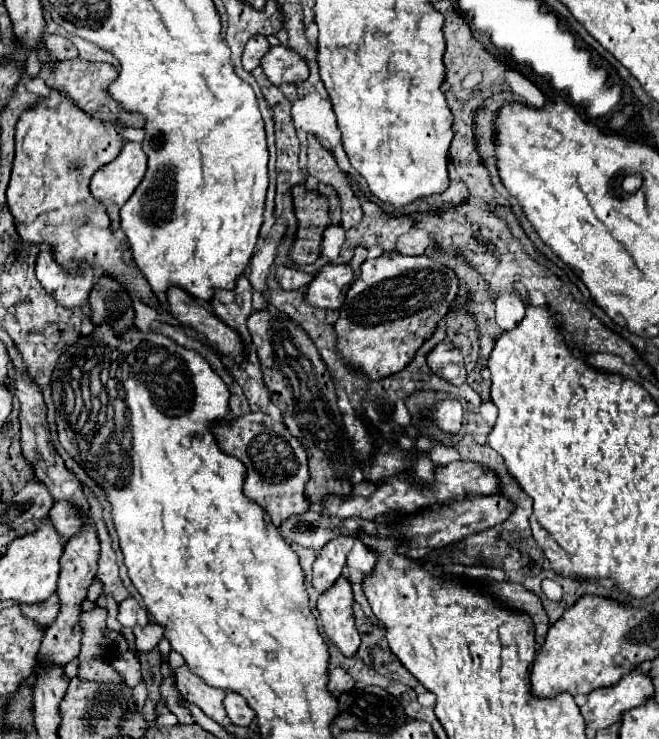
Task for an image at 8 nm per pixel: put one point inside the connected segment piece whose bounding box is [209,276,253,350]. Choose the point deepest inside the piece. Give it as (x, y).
(233, 306)

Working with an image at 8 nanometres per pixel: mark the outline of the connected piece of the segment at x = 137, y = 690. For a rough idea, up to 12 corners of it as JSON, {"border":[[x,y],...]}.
{"border":[[142,681],[132,689],[134,710],[140,712],[147,700]]}

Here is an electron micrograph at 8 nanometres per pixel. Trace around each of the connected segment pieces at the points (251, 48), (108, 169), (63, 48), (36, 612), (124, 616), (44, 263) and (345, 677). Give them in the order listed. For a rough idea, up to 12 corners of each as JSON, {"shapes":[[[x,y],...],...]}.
{"shapes":[[[253,36],[243,50],[243,68],[253,72],[269,44]],[[141,144],[91,176],[91,194],[123,206],[145,176]],[[45,34],[51,60],[79,56],[69,38]],[[57,594],[43,604],[25,604],[21,612],[47,628],[61,610]],[[133,598],[119,604],[123,626],[147,626],[149,618]],[[49,250],[35,272],[45,292],[61,306],[89,302],[91,268],[67,272]],[[343,668],[329,670],[329,692],[339,694],[355,686]]]}

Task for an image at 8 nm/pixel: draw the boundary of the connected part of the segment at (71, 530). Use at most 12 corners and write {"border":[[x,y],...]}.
{"border":[[55,502],[49,518],[63,538],[79,532],[81,512]]}

